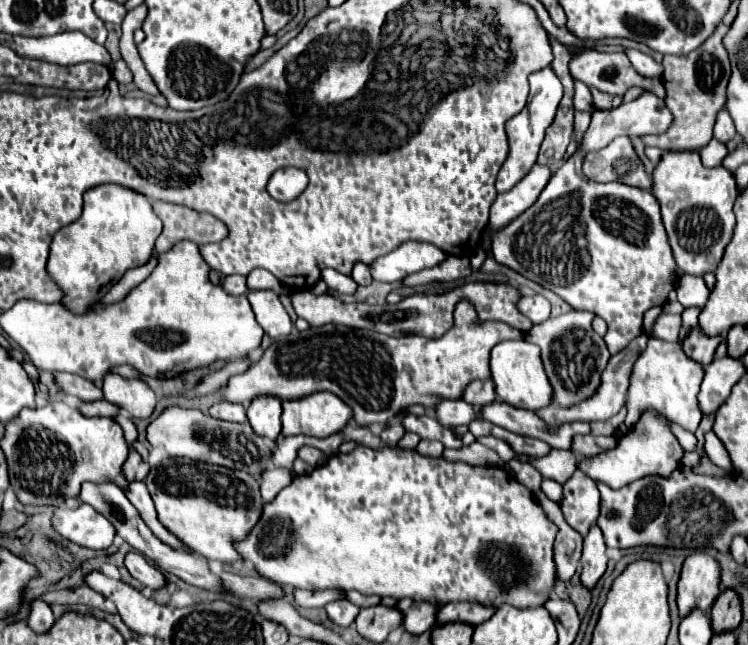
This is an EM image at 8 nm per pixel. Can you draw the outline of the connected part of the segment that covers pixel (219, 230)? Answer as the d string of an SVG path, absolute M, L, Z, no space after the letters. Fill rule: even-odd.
M154 200L154 212L164 222L164 230L156 240L156 250L166 252L178 240L192 240L196 244L222 242L228 236L228 226L212 214L202 214L186 206Z

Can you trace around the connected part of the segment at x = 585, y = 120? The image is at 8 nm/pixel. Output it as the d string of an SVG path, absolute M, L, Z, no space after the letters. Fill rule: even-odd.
M575 111L574 114L574 138L579 145L582 141L584 133L589 127L591 115L587 112Z

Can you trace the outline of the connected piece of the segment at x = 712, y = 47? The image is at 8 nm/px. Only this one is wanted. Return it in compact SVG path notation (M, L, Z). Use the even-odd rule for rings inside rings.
M720 24L714 36L710 36L702 44L702 48L698 48L696 52L690 52L688 56L664 56L662 76L668 90L666 104L674 114L674 128L660 136L644 136L646 146L658 146L662 150L672 150L672 148L694 150L694 148L706 146L712 140L716 114L726 104L726 86L732 74L726 48L722 46L722 38L726 36L726 32L728 32L728 26ZM706 58L718 58L718 60L706 60ZM670 134L672 134L672 142L670 142Z

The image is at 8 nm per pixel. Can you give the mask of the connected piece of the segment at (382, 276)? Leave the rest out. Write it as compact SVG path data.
M404 242L388 256L376 258L370 264L370 274L380 282L396 282L424 268L438 266L446 254L430 242Z

